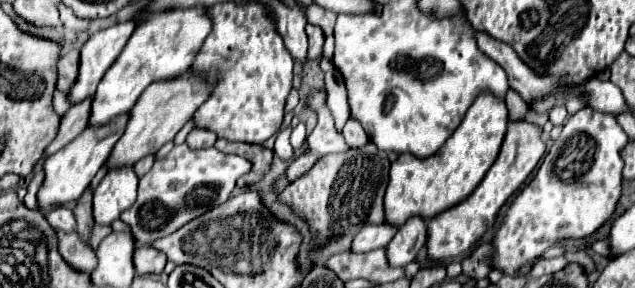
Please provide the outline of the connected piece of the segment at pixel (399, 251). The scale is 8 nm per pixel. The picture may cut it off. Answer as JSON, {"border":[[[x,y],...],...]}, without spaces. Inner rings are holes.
{"border":[[[420,217],[408,219],[386,247],[390,267],[404,267],[416,259],[416,253],[426,243],[426,221]]]}

